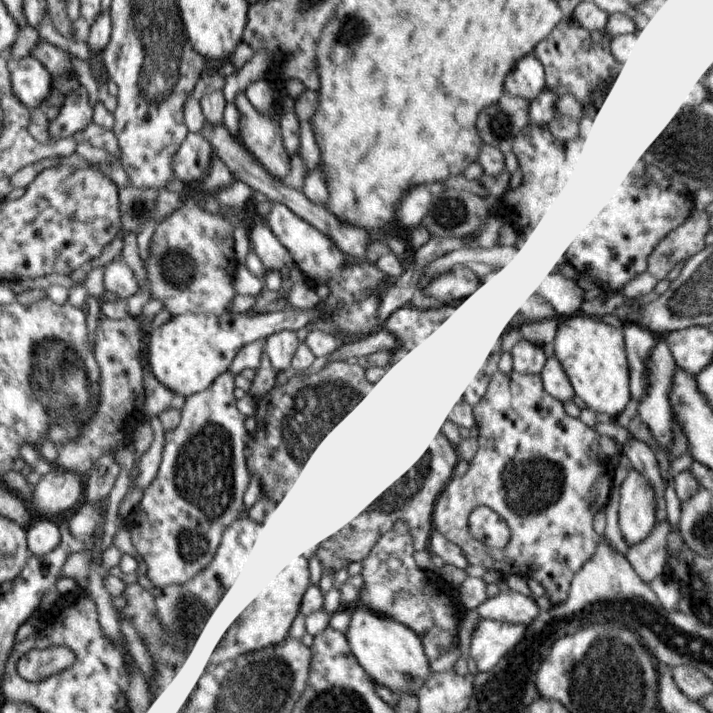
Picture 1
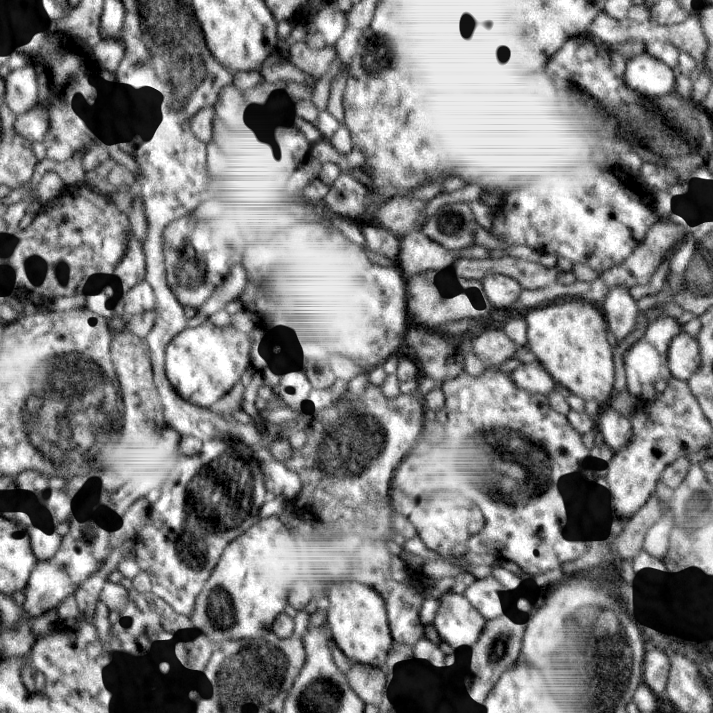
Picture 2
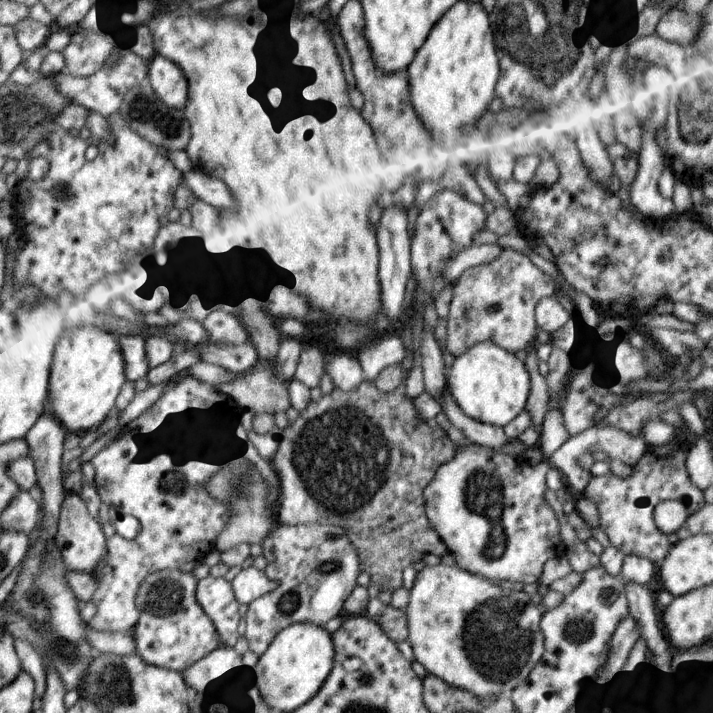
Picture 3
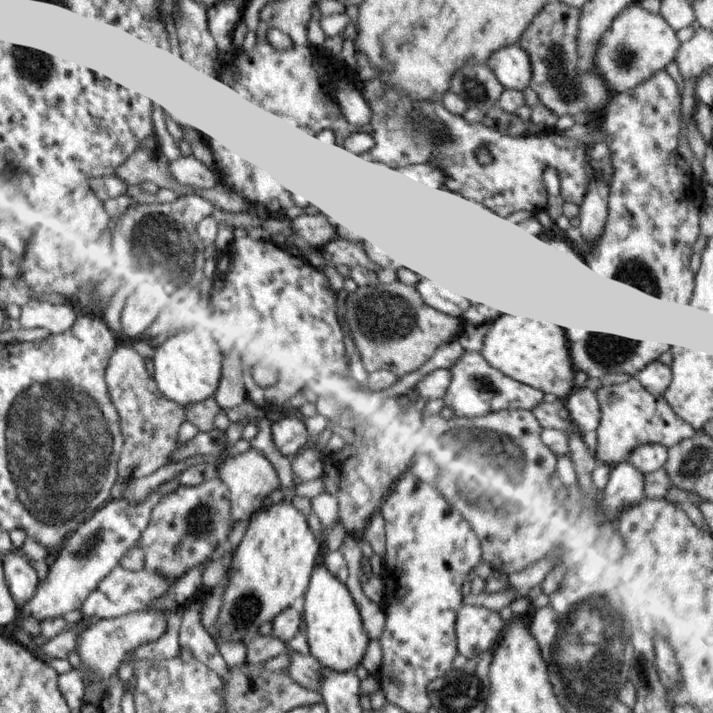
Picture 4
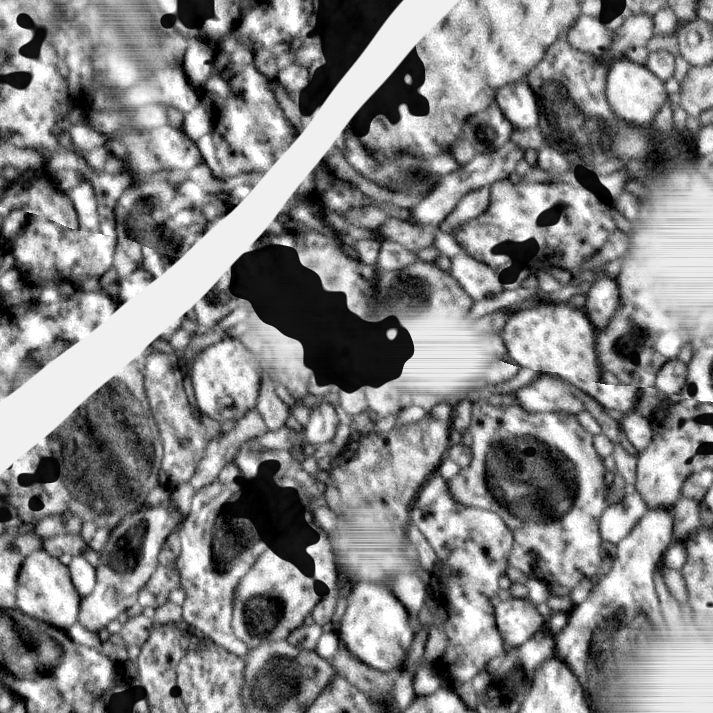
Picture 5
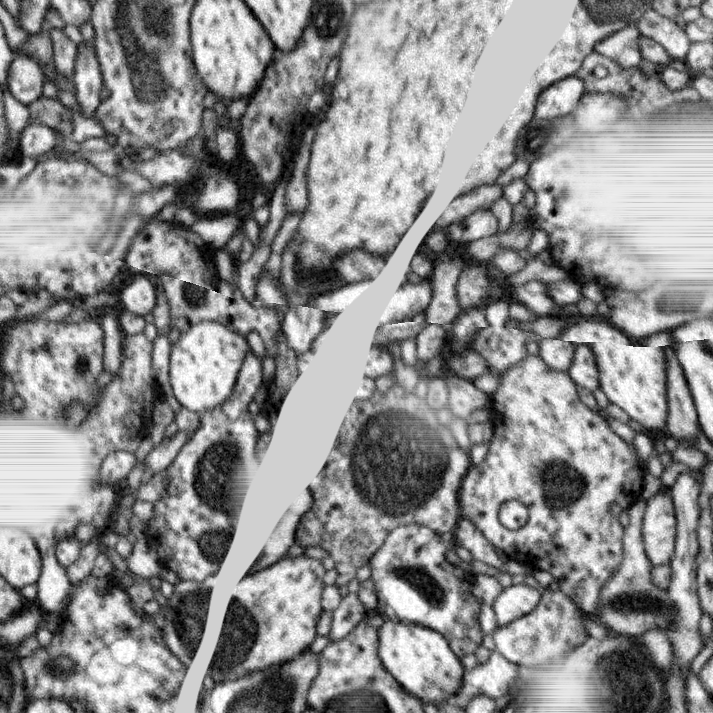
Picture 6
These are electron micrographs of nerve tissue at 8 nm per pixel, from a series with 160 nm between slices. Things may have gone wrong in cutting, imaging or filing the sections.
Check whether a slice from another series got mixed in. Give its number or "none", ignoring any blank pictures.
none

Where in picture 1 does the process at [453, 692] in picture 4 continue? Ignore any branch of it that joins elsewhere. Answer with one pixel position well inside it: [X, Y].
[607, 588]

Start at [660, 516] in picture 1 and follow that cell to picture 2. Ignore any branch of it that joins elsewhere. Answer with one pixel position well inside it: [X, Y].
[617, 431]

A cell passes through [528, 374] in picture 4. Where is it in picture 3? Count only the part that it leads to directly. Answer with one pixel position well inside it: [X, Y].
[86, 374]

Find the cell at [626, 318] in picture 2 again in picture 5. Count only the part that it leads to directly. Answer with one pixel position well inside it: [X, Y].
[603, 302]

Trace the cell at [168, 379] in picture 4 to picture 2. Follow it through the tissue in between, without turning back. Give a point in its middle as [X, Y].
[203, 363]

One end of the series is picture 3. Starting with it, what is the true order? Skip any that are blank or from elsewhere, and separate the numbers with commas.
3, 6, 1, 2, 5, 4

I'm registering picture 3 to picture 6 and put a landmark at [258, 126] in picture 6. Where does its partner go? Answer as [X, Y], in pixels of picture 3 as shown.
[435, 132]

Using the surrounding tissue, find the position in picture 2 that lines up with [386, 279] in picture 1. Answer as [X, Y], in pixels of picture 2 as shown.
[401, 290]

